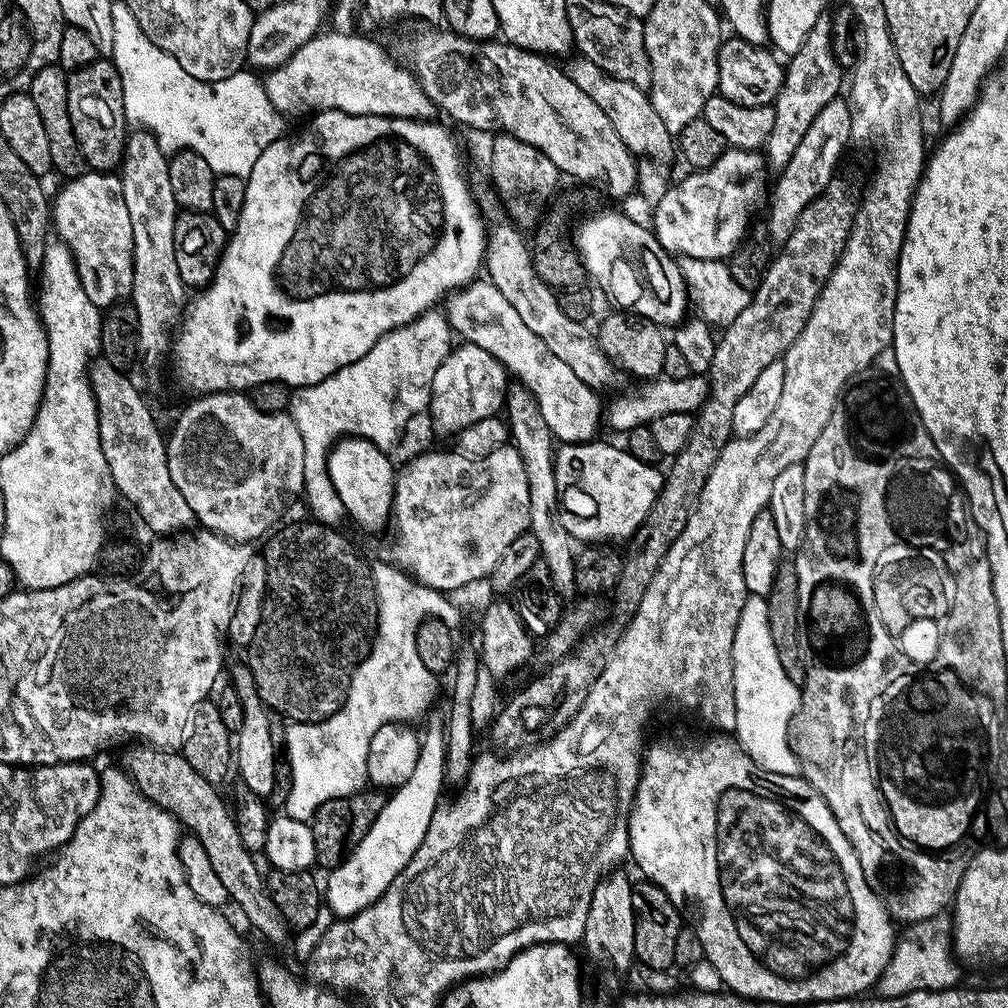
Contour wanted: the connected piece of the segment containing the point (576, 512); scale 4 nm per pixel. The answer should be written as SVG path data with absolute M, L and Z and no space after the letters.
M561 443L555 449L557 498L562 524L576 542L627 541L646 518L660 492L662 476L653 465L612 444Z

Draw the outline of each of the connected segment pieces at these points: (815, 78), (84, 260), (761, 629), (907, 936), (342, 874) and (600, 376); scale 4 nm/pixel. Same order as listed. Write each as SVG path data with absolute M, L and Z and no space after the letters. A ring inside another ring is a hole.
M821 18L820 21L814 26L814 30L810 30L810 34L806 34L806 42L802 42L802 46L797 52L794 53L787 61L786 67L784 69L784 85L780 88L780 93L776 95L774 101L774 107L776 109L776 117L774 118L774 130L770 130L770 138L768 139L766 145L766 160L773 169L782 170L790 162L790 158L794 154L794 150L798 150L798 142L802 142L802 138L806 134L806 130L810 130L810 126L814 122L814 118L818 118L818 110L822 110L822 106L826 106L826 102L837 99L842 92L842 80L840 84L840 75L842 75L842 69L840 63L834 58L832 53L832 22L831 19Z
M86 170L63 184L50 206L53 231L70 246L90 302L106 310L127 299L133 288L133 227L121 180L117 173Z
M749 596L738 620L732 647L734 666L734 706L736 707L735 739L758 766L783 776L800 776L800 763L788 739L792 720L800 710L801 689L782 670L778 650L770 634L768 601L762 596Z
M951 915L931 916L907 925L892 948L892 957L874 988L881 997L904 996L908 992L937 992L961 983L958 957L952 946Z
M430 721L428 729L422 732L418 766L414 766L412 777L385 799L378 818L374 818L370 830L366 830L357 848L337 868L327 873L326 907L332 911L333 917L357 916L362 910L366 910L366 906L382 898L390 882L394 882L394 878L402 874L410 858L414 858L418 846L422 846L422 838L426 838L430 818L442 800L440 791L446 788L444 763L447 745L445 721Z
M507 219L500 220L496 225L491 225L490 235L486 240L486 273L487 279L498 290L502 290L502 295L510 301L510 306L522 317L522 322L526 322L527 328L534 330L542 342L546 342L546 350L554 354L557 358L562 358L586 386L595 390L602 388L619 389L621 369L613 364L612 359L600 348L599 339L587 327L587 323L566 318L562 314L562 306L558 306L558 295L553 289L548 287L542 278L536 276L534 262L532 261L531 247L522 237L521 229L517 228Z

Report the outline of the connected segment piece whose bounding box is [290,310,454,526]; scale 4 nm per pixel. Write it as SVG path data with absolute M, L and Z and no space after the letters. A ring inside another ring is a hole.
M429 310L423 312L418 318L414 318L408 324L398 326L394 330L390 330L384 336L378 338L378 342L374 342L374 346L370 346L370 350L366 354L362 354L362 358L358 358L358 362L350 362L350 366L342 366L342 370L338 370L334 374L330 374L330 378L326 378L322 382L318 382L314 386L306 386L305 388L297 388L290 396L290 415L294 426L298 426L298 434L302 434L302 446L304 447L304 491L303 499L308 499L308 508L313 517L319 523L329 526L339 525L340 519L345 519L346 513L342 506L342 498L338 498L338 494L334 490L334 486L328 477L328 456L333 445L341 438L349 436L360 436L363 440L368 440L372 444L378 445L379 448L389 450L392 449L397 442L399 436L403 434L403 428L409 421L412 414L418 414L419 411L427 409L428 401L432 398L432 383L434 382L434 374L438 370L438 366L442 366L442 362L447 358L449 352L454 347L454 333L452 327L448 325L447 315L440 310Z

